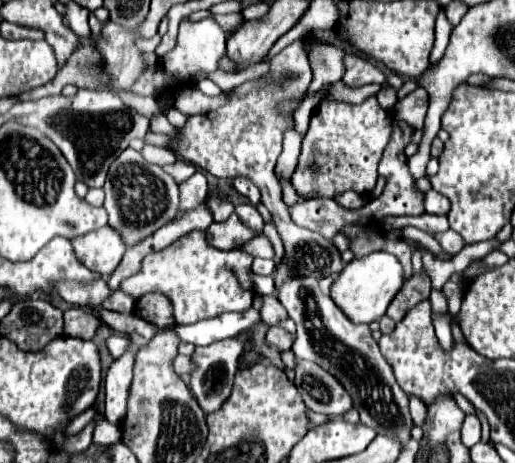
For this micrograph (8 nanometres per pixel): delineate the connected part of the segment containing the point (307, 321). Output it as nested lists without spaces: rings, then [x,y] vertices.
[[[313,276],[289,278],[279,286],[279,302],[297,324],[297,340],[293,344],[295,356],[319,364],[325,372],[333,374],[349,392],[353,406],[357,408],[361,422],[371,426],[377,434],[391,434],[401,440],[401,446],[409,440],[411,416],[407,394],[399,388],[393,370],[381,354],[377,342],[371,336],[367,324],[351,322],[343,310],[323,294],[319,280]]]

